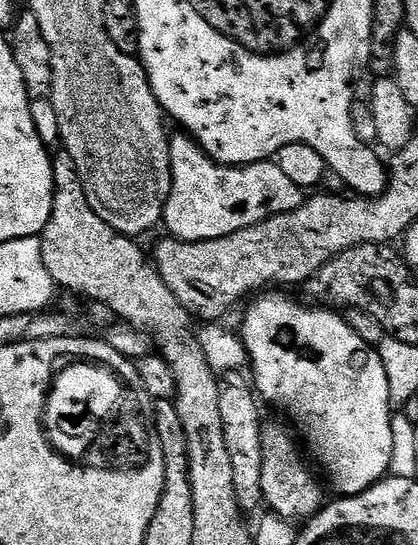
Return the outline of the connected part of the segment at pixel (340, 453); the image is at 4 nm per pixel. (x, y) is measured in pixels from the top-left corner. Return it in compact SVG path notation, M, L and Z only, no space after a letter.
M269 290L258 295L254 299L258 300L246 310L239 327L239 335L245 344L245 354L251 368L253 364L251 376L255 381L255 391L266 405L274 404L301 427L299 436L307 452L309 447L308 455L325 467L337 494L358 496L380 480L386 479L391 462L393 422L383 358L374 345L363 342L363 338L351 330L344 315L325 306L296 304L277 292L280 291Z

